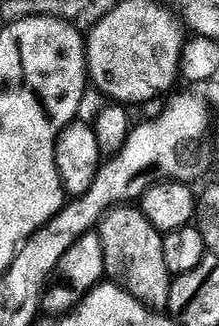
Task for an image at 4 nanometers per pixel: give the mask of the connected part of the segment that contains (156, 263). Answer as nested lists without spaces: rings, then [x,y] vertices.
[[[117,205],[107,211],[100,220],[98,234],[102,241],[104,273],[109,280],[119,283],[153,309],[167,308],[172,280],[174,278],[166,265],[164,235],[136,205]]]

